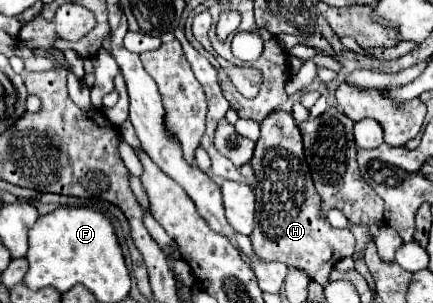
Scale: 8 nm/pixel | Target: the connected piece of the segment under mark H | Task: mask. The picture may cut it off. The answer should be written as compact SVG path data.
M274 111L260 123L260 129L262 133L250 161L256 173L256 217L254 231L250 233L254 255L264 261L280 261L302 269L310 281L326 285L334 265L354 255L356 239L348 227L336 229L322 217L322 199L310 177L302 135L292 115Z

